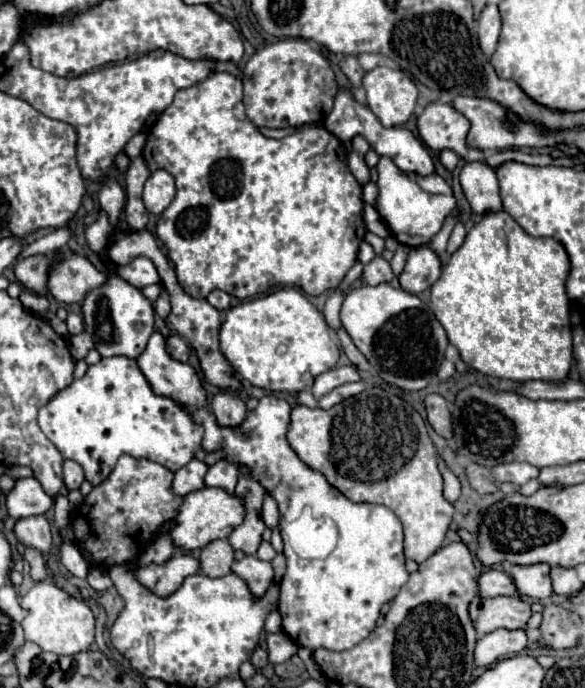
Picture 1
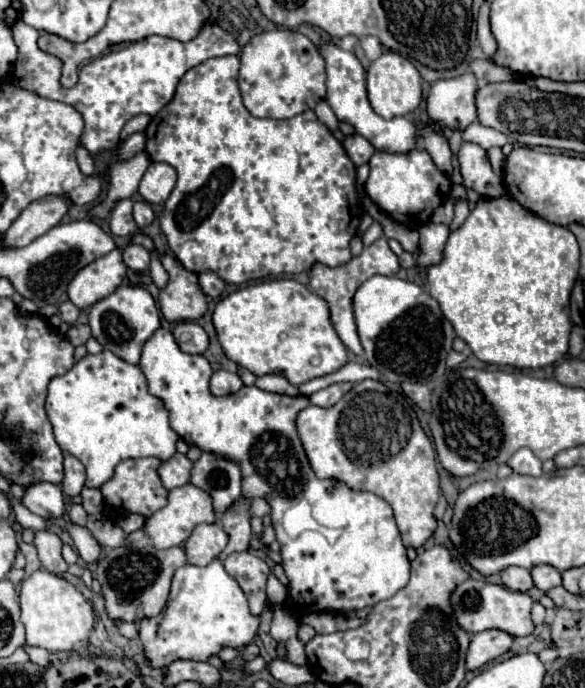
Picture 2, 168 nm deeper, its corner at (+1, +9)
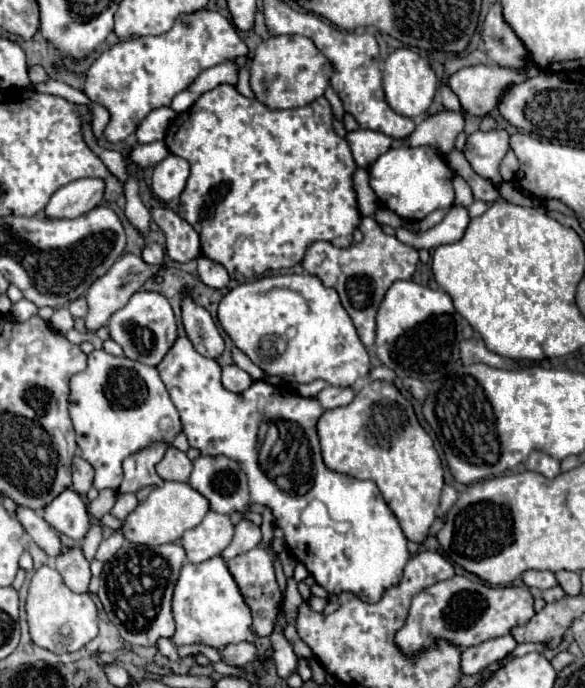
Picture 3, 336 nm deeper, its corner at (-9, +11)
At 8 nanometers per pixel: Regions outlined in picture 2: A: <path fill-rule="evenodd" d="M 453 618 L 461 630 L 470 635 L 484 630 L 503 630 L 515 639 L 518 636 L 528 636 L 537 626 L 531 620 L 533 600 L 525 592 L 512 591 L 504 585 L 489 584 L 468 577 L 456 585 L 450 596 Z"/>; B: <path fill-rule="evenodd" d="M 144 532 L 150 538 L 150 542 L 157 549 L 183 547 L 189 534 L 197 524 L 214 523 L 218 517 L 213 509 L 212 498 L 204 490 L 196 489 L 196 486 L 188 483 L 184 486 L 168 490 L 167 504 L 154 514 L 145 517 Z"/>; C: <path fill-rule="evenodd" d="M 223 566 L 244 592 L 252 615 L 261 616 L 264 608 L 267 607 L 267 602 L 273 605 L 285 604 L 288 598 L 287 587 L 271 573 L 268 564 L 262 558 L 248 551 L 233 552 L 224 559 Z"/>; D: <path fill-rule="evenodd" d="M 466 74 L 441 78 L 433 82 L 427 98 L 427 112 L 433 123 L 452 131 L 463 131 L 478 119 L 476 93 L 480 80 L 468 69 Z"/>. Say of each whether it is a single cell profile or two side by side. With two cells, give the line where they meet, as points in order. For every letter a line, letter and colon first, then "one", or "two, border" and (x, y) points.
A: one
B: one
C: two, border (270, 571), (265, 581), (265, 599), (267, 601)
D: one

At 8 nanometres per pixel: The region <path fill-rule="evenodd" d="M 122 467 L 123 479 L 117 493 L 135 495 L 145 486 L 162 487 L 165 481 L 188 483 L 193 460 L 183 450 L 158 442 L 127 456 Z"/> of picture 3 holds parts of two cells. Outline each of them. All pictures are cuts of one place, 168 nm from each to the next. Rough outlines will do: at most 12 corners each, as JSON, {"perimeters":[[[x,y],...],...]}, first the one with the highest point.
{"perimeters":[[[151,444],[122,464],[117,493],[137,494],[162,487],[156,466],[167,445]],[[167,447],[156,466],[165,481],[188,483],[193,460],[183,450]]]}

